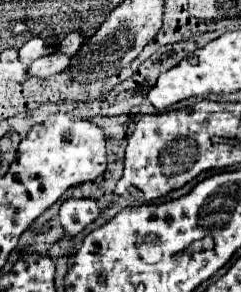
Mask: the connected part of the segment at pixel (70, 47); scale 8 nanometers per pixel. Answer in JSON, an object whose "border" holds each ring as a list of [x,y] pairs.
{"border":[[[71,33],[71,35],[67,35],[67,39],[65,39],[65,53],[67,53],[67,55],[75,55],[77,49],[79,49],[79,45],[81,45],[83,41],[85,41],[85,39],[81,39],[81,33]]]}

